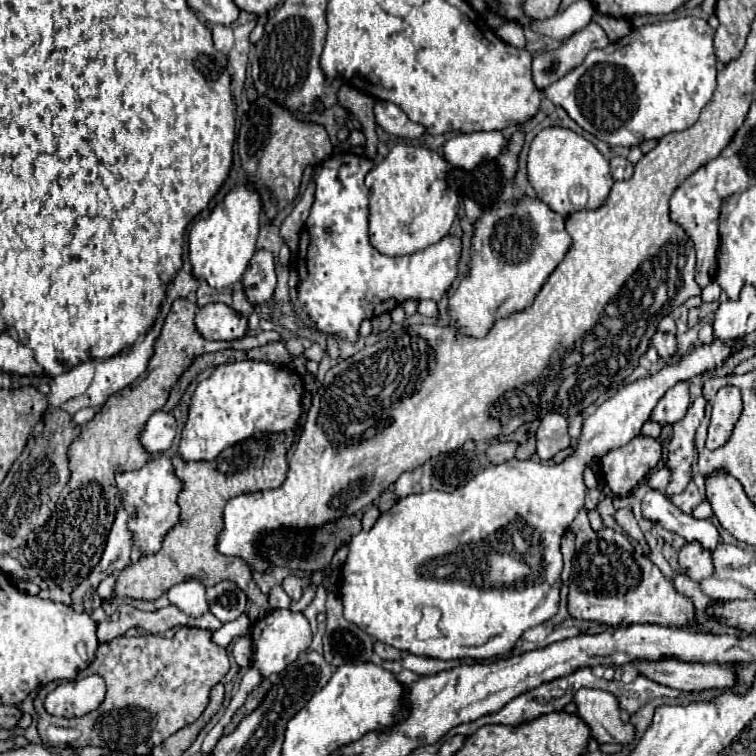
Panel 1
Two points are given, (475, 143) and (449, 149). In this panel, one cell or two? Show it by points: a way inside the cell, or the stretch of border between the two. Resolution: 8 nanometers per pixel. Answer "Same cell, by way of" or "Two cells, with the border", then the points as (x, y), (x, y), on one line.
Same cell, by way of (462, 143)

